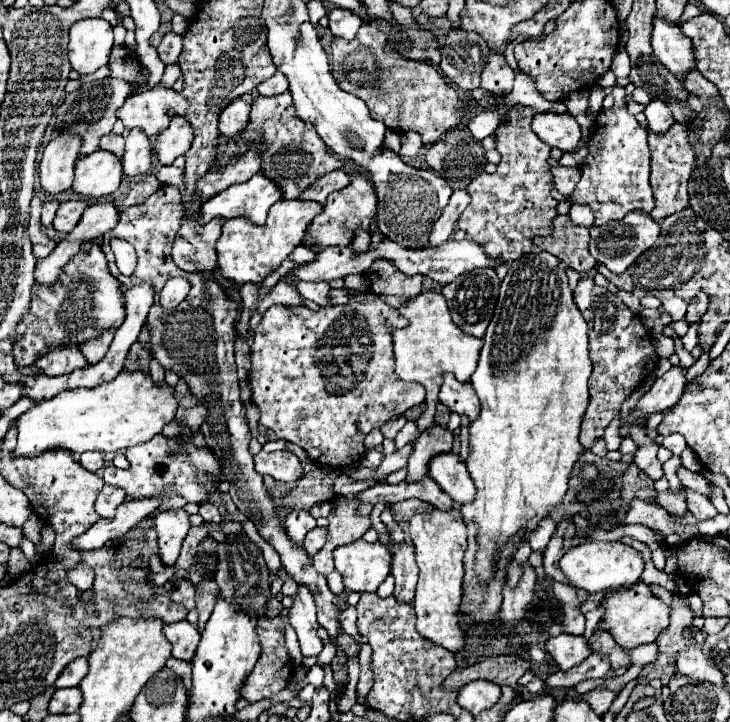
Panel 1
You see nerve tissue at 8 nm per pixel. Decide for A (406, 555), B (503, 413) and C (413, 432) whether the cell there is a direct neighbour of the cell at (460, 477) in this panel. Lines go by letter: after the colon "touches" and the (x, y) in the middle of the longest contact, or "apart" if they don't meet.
A: apart
B: touches (472, 481)
C: apart

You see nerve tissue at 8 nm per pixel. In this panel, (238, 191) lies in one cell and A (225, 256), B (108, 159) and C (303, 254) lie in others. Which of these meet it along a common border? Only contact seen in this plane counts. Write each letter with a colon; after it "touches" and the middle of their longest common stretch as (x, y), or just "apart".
A: touches (251, 220)
B: apart
C: apart

